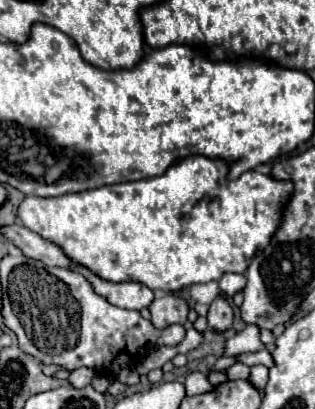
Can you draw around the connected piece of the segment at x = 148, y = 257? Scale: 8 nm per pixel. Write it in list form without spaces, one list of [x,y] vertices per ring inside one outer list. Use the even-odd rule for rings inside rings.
[[[190,156],[170,166],[160,178],[112,184],[78,194],[64,194],[60,198],[28,196],[20,204],[18,216],[32,232],[52,240],[72,260],[90,268],[104,280],[136,280],[152,290],[178,292],[192,284],[220,280],[226,272],[246,272],[252,256],[268,246],[276,224],[280,224],[280,204],[288,200],[292,184],[272,180],[272,176],[256,170],[244,172],[238,180],[228,180],[228,170],[226,160]]]

